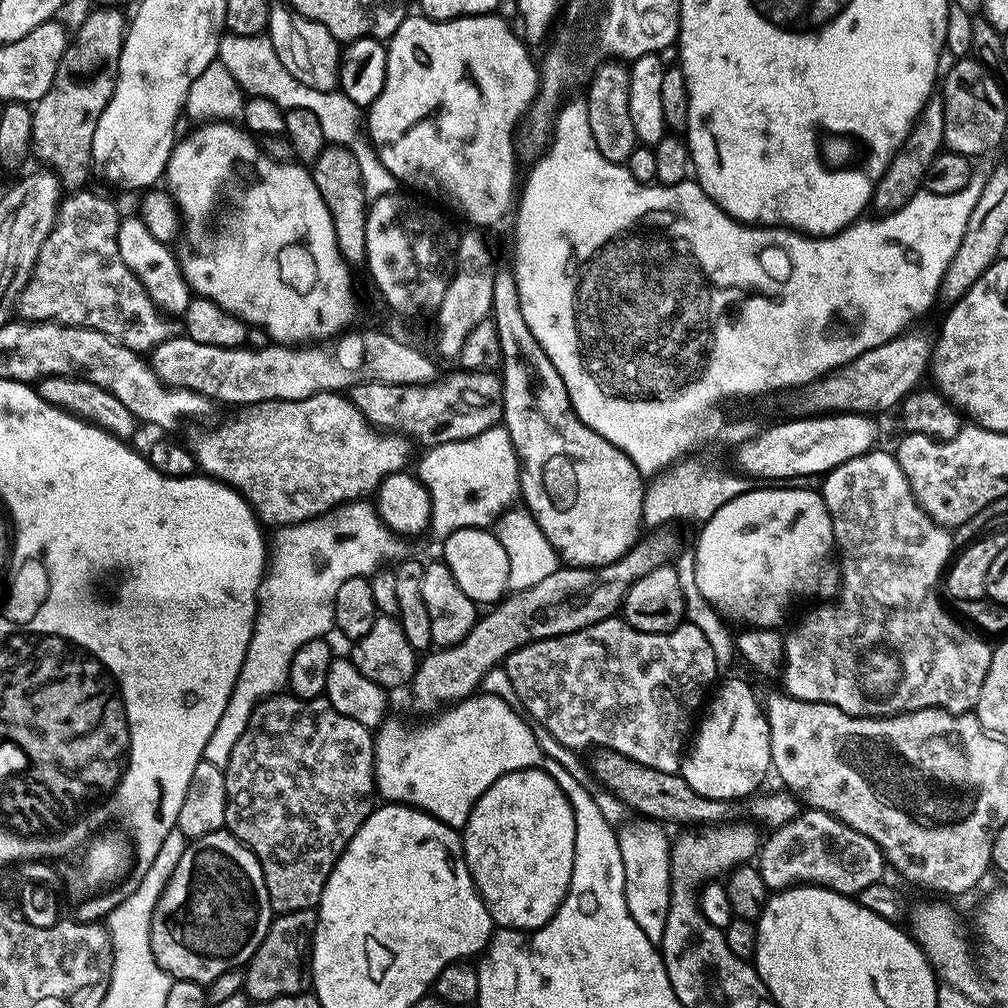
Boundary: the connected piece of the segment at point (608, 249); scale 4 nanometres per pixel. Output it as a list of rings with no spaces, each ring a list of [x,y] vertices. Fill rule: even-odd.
[[[584,102],[566,105],[561,110],[560,117],[555,117],[550,143],[533,164],[536,165],[524,184],[524,193],[521,196],[519,193],[518,207],[515,209],[514,275],[522,318],[526,318],[530,334],[538,338],[538,346],[546,350],[558,374],[562,374],[562,382],[566,382],[566,390],[572,396],[572,408],[577,418],[626,455],[632,452],[632,444],[636,444],[640,428],[644,428],[644,424],[652,424],[652,420],[660,420],[660,408],[664,408],[668,400],[684,400],[684,376],[688,376],[688,372],[684,372],[684,364],[688,364],[688,356],[692,356],[692,352],[700,352],[700,348],[812,348],[816,332],[828,332],[828,336],[824,336],[824,348],[828,348],[828,352],[824,352],[824,356],[812,356],[812,352],[808,352],[808,372],[804,372],[804,376],[812,376],[812,368],[823,375],[820,368],[827,372],[831,372],[828,364],[841,368],[866,350],[874,350],[874,346],[882,346],[901,335],[907,329],[904,328],[907,324],[914,323],[932,303],[937,303],[942,274],[946,274],[946,266],[950,266],[950,258],[954,258],[954,250],[958,250],[962,242],[969,213],[966,204],[964,208],[964,192],[934,194],[921,190],[897,212],[889,212],[876,218],[880,220],[861,218],[837,232],[835,236],[813,238],[779,226],[741,224],[733,216],[725,214],[700,189],[695,179],[683,180],[681,184],[639,184],[627,166],[602,158],[602,154],[598,154],[598,146],[594,146],[594,134],[590,134],[588,105]]]

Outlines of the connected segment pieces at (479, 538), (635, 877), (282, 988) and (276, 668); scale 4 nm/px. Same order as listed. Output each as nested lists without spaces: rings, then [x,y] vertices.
[[[464,527],[443,539],[442,562],[454,575],[462,592],[478,606],[499,603],[509,591],[510,563],[508,555],[493,531],[485,528]]]
[[[632,818],[629,824],[619,825],[616,837],[618,850],[622,850],[624,871],[624,897],[632,917],[638,922],[642,934],[650,942],[659,945],[664,939],[666,914],[670,910],[670,836],[663,832],[657,821],[647,818]]]
[[[313,909],[282,912],[272,917],[266,938],[248,959],[244,972],[243,991],[249,1001],[273,1000],[279,996],[299,996],[309,987],[312,966],[312,935],[316,933],[316,912]]]
[[[345,502],[315,520],[289,524],[277,532],[280,533],[270,540],[266,571],[256,594],[256,621],[238,682],[234,682],[230,702],[226,702],[218,726],[214,726],[210,742],[206,742],[204,759],[223,769],[261,700],[285,691],[294,654],[306,642],[327,637],[327,632],[333,631],[334,598],[342,582],[379,573],[392,556],[393,533],[368,502]]]

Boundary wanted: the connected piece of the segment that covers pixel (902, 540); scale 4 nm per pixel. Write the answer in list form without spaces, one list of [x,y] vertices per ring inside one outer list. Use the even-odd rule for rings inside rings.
[[[873,450],[856,456],[833,468],[823,480],[822,495],[832,519],[842,587],[835,602],[821,603],[824,604],[821,608],[814,609],[792,633],[787,633],[784,641],[786,663],[782,669],[787,695],[829,704],[851,716],[891,716],[897,712],[917,712],[920,708],[945,708],[948,712],[975,709],[978,694],[982,694],[982,682],[986,682],[990,670],[992,648],[983,635],[967,632],[940,605],[936,583],[939,580],[941,583],[953,559],[953,533],[941,524],[935,524],[920,509],[906,482],[906,474],[902,474],[891,451]],[[878,632],[888,632],[888,636],[882,638],[900,644],[898,652],[886,642],[876,642]],[[908,632],[936,634],[924,638],[910,636]],[[938,632],[942,632],[942,656]],[[910,640],[918,640],[914,648],[908,646]]]

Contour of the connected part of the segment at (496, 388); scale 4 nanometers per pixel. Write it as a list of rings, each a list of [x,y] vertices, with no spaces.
[[[492,370],[455,371],[449,376],[441,375],[428,384],[396,385],[374,380],[359,382],[351,385],[350,399],[373,426],[403,434],[413,441],[421,440],[424,446],[465,440],[468,436],[477,436],[497,427],[501,423],[504,407],[501,377]]]

